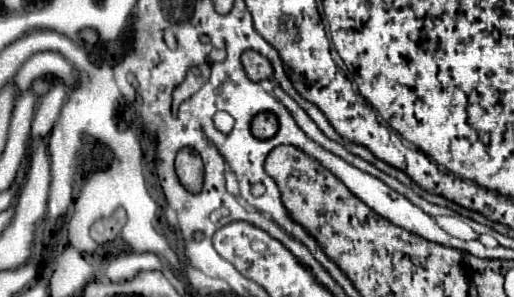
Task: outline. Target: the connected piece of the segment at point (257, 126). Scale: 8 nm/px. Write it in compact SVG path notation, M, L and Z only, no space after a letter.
M258 113L252 121L252 135L258 139L270 139L278 131L278 119L274 113Z

